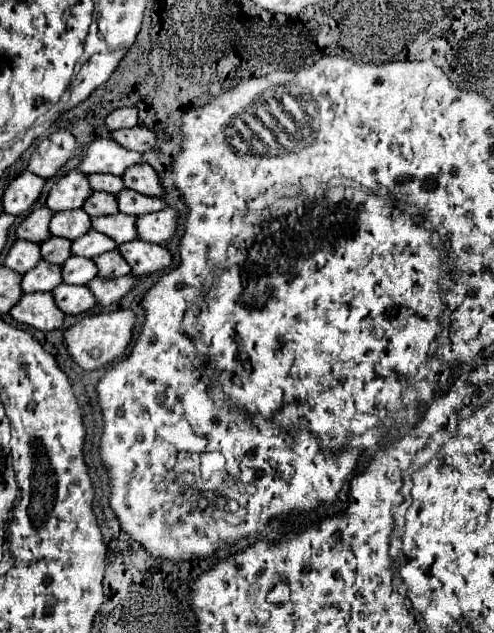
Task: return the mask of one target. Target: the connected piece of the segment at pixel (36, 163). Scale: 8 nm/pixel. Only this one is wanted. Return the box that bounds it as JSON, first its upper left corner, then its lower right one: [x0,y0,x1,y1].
[28,131,74,177]

